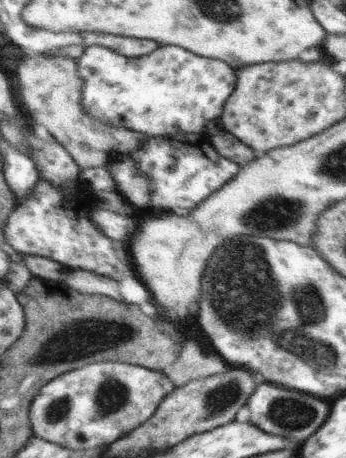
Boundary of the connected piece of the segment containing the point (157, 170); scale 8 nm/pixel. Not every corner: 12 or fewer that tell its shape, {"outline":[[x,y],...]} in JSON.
{"outline":[[205,135],[157,136],[131,158],[155,208],[187,216],[235,179]]}

